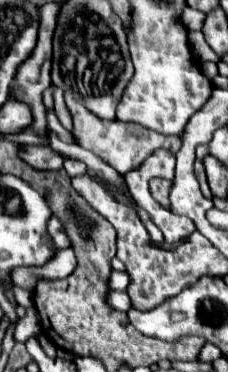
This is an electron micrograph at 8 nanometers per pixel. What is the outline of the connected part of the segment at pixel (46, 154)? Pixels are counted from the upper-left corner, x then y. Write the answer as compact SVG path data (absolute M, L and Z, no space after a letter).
M27 146L19 152L19 156L25 160L25 164L37 170L59 170L63 164L63 158L49 146Z

